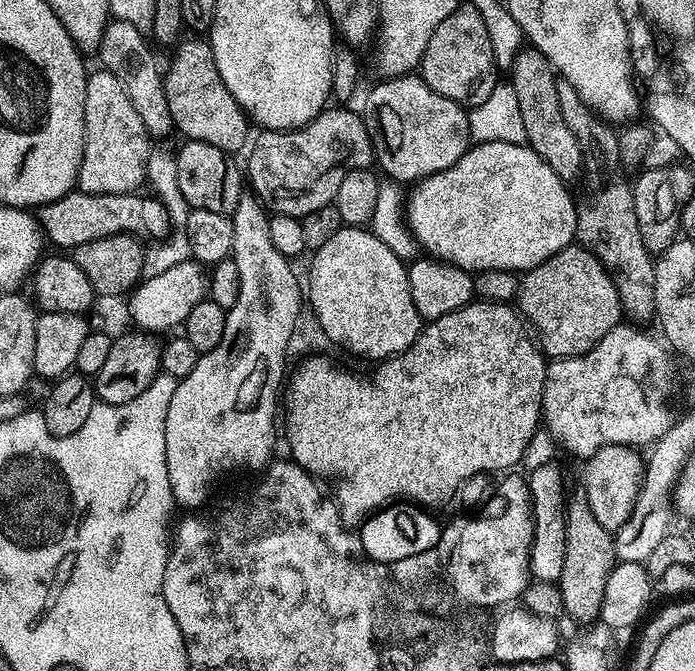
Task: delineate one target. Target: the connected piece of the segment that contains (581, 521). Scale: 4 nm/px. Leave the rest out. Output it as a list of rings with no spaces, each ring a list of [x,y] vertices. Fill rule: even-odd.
[[[576,486],[576,489],[567,493],[564,501],[564,517],[566,518],[566,554],[568,557],[562,562],[562,574],[559,578],[560,593],[564,603],[564,612],[572,615],[574,619],[581,620],[588,624],[595,621],[600,612],[602,598],[606,592],[606,578],[610,578],[612,569],[616,567],[616,542],[613,533],[606,530],[594,518],[594,510],[590,510],[590,502],[586,498],[586,490],[583,486]]]

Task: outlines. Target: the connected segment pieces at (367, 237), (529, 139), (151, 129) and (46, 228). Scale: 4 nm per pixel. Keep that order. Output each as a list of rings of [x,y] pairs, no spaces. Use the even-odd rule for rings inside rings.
[[[343,226],[321,249],[314,252],[311,257],[312,273],[309,274],[308,280],[306,276],[306,300],[312,303],[310,308],[311,315],[316,317],[316,321],[322,326],[322,330],[326,330],[326,338],[330,338],[333,345],[337,349],[345,348],[348,352],[353,352],[356,356],[365,356],[371,362],[383,362],[389,360],[392,356],[397,356],[399,352],[405,352],[409,346],[418,338],[422,327],[422,321],[418,310],[414,306],[414,298],[410,298],[410,282],[408,281],[408,269],[405,261],[398,258],[398,254],[394,254],[394,250],[390,250],[390,246],[386,246],[386,242],[382,242],[382,238],[378,238],[367,227],[349,228]]]
[[[528,46],[517,56],[510,69],[510,83],[514,94],[518,94],[518,111],[522,113],[522,122],[526,129],[526,143],[535,150],[538,158],[558,174],[565,182],[573,182],[580,176],[580,167],[585,167],[586,153],[581,148],[574,130],[566,126],[562,118],[562,109],[558,103],[558,76],[552,63],[539,50]]]
[[[113,19],[102,34],[98,57],[100,56],[101,62],[104,63],[101,64],[103,71],[114,74],[114,78],[122,82],[122,87],[126,89],[134,110],[138,110],[138,118],[142,118],[149,137],[168,138],[166,136],[173,135],[174,132],[170,106],[166,102],[162,68],[160,70],[156,65],[156,56],[151,47],[153,48],[153,45],[149,37],[138,26],[130,26],[130,22]]]
[[[73,190],[49,204],[41,204],[38,219],[41,233],[47,243],[57,244],[57,249],[74,250],[86,242],[98,238],[110,238],[110,234],[128,232],[141,238],[164,238],[169,233],[169,220],[166,210],[155,198],[140,196],[136,192],[126,194],[90,194]]]

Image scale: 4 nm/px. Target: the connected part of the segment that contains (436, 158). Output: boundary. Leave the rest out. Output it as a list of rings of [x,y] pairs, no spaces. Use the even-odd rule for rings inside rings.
[[[419,75],[393,76],[381,81],[369,90],[362,107],[379,171],[392,182],[419,182],[454,166],[470,147],[468,112],[450,98],[430,90]]]

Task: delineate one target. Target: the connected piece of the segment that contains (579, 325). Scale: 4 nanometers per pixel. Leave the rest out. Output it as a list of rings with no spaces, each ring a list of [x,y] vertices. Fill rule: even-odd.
[[[579,242],[567,244],[558,250],[558,254],[520,276],[518,308],[525,321],[534,329],[541,349],[552,358],[586,354],[622,320],[620,294],[612,281],[612,273],[591,250]]]

